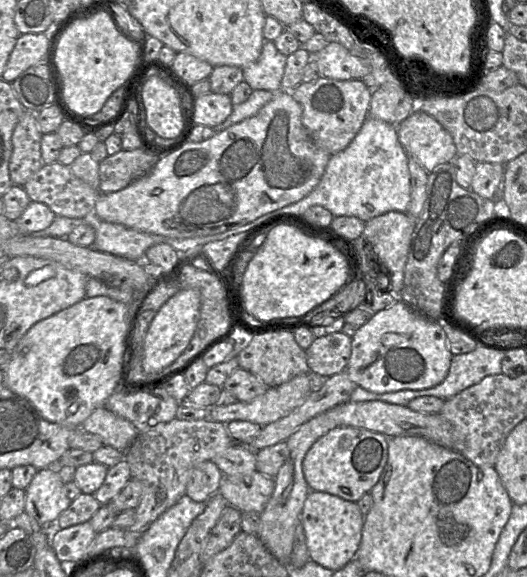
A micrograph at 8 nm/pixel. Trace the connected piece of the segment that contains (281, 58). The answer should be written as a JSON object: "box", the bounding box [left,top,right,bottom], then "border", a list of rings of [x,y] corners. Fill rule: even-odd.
{"box":[243,40,287,92],"border":[[[265,40],[259,58],[243,69],[243,78],[253,90],[278,92],[284,75],[287,56],[275,46],[274,41]]]}

